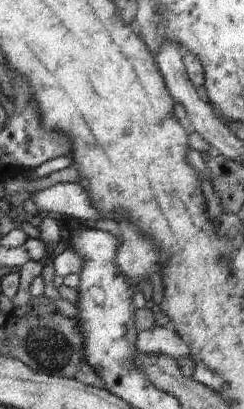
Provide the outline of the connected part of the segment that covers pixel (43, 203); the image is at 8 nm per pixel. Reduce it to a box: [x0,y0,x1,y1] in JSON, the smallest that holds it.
[32,182,158,288]

